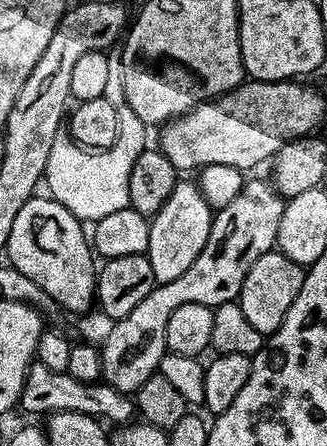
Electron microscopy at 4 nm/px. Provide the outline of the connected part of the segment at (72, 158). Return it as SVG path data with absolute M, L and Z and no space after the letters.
M125 108L123 112L118 117L116 141L113 145L93 151L73 138L61 135L54 139L54 147L50 147L50 159L46 159L43 184L48 184L47 192L51 197L66 206L81 223L95 223L102 219L102 215L111 215L113 211L129 208L130 171L134 171L138 155L142 155L149 144L149 130L132 109Z

